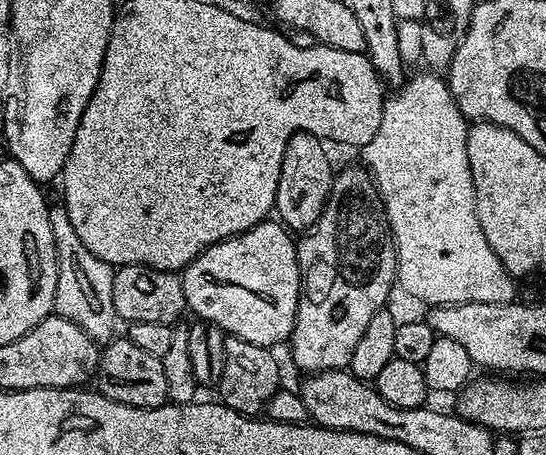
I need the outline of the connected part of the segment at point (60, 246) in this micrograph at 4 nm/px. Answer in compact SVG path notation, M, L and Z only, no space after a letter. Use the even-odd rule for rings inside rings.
M64 215L53 221L55 235L55 255L57 256L57 282L55 283L55 303L53 304L56 316L71 319L91 340L98 343L108 343L114 340L118 332L119 318L115 311L115 299L111 299L113 286L114 266L108 265L99 259L87 247L83 247L83 239L71 227L71 219Z

